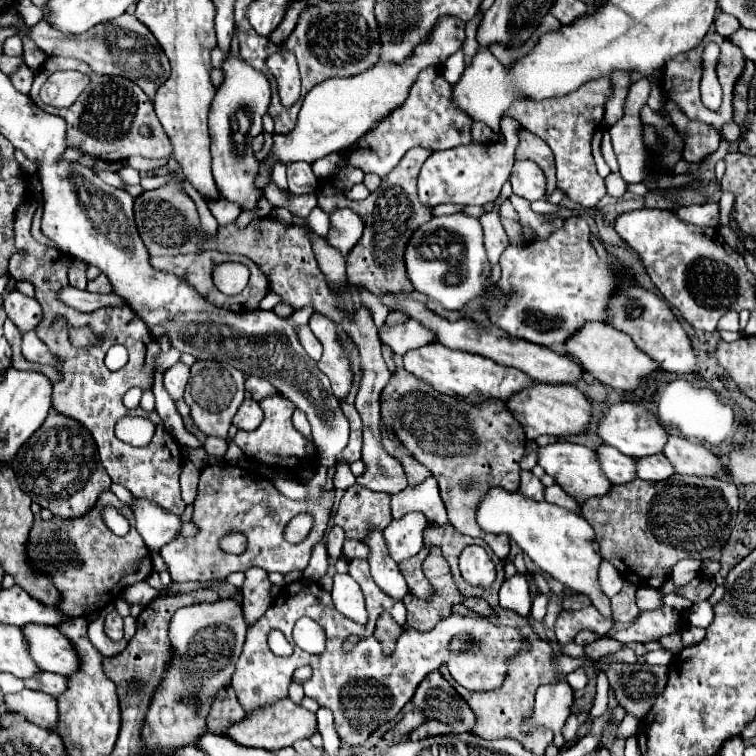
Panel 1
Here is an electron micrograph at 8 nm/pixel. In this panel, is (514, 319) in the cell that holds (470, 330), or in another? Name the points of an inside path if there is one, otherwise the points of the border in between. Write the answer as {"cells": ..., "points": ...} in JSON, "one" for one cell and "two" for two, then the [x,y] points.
{"cells":"two","points":[[486,321],[500,327],[513,337],[550,347]]}

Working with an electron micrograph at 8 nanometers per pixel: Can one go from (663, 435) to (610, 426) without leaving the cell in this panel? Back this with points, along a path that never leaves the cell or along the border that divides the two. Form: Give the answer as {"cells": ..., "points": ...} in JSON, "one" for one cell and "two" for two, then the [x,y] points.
{"cells":"one","points":[[615,431]]}

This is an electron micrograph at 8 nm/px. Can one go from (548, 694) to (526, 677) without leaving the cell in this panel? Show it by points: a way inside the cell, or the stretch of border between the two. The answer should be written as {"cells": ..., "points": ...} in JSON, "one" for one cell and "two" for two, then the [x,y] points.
{"cells":"two","points":[[522,724],[523,721],[532,713],[537,689],[540,686],[553,684],[554,682],[560,681],[561,677]]}

